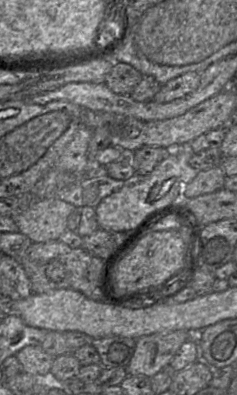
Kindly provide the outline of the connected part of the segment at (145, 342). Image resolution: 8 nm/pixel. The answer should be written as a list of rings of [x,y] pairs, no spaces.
[[[178,330],[138,338],[135,353],[126,367],[128,376],[152,378],[168,368],[181,346],[195,334],[198,333]]]

